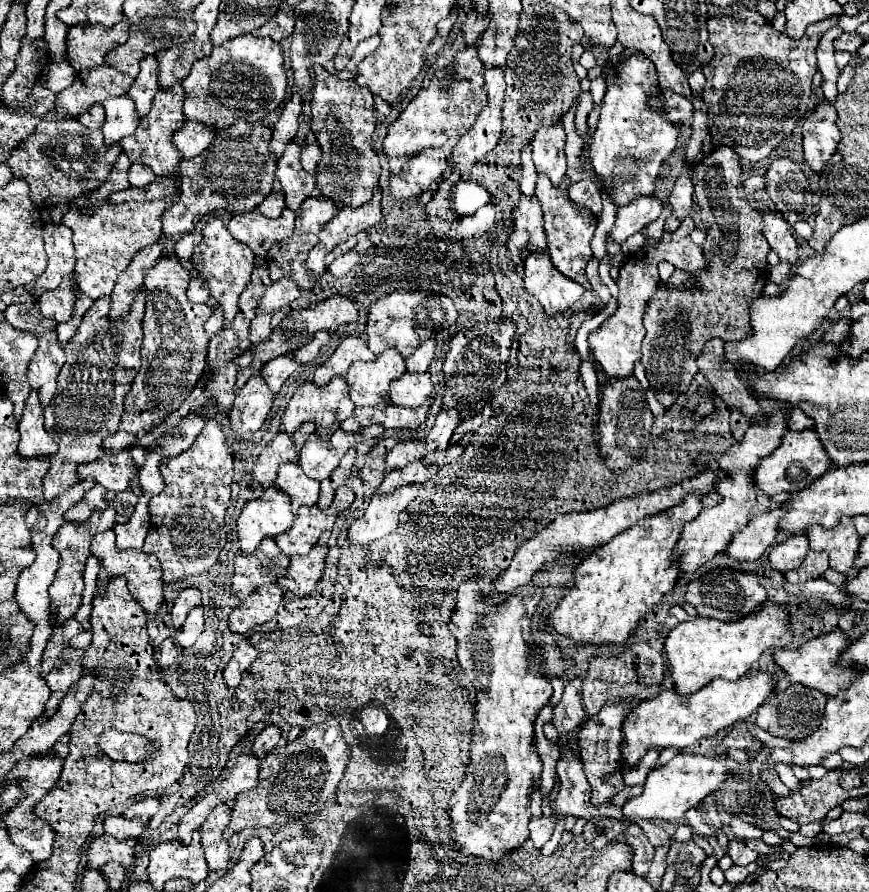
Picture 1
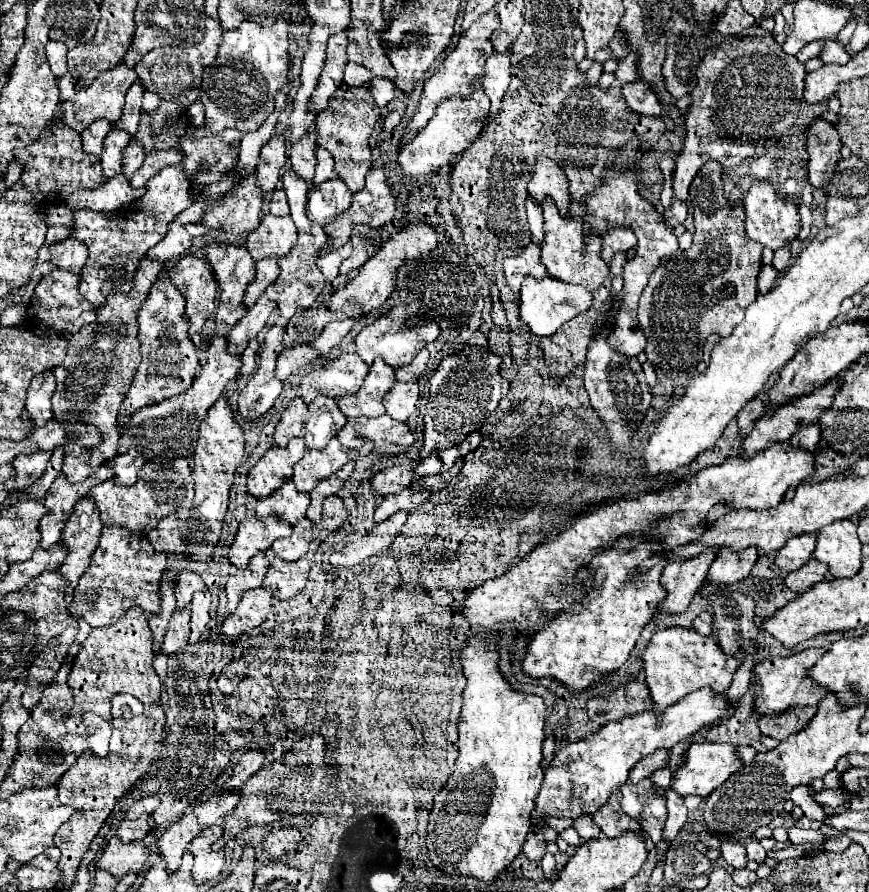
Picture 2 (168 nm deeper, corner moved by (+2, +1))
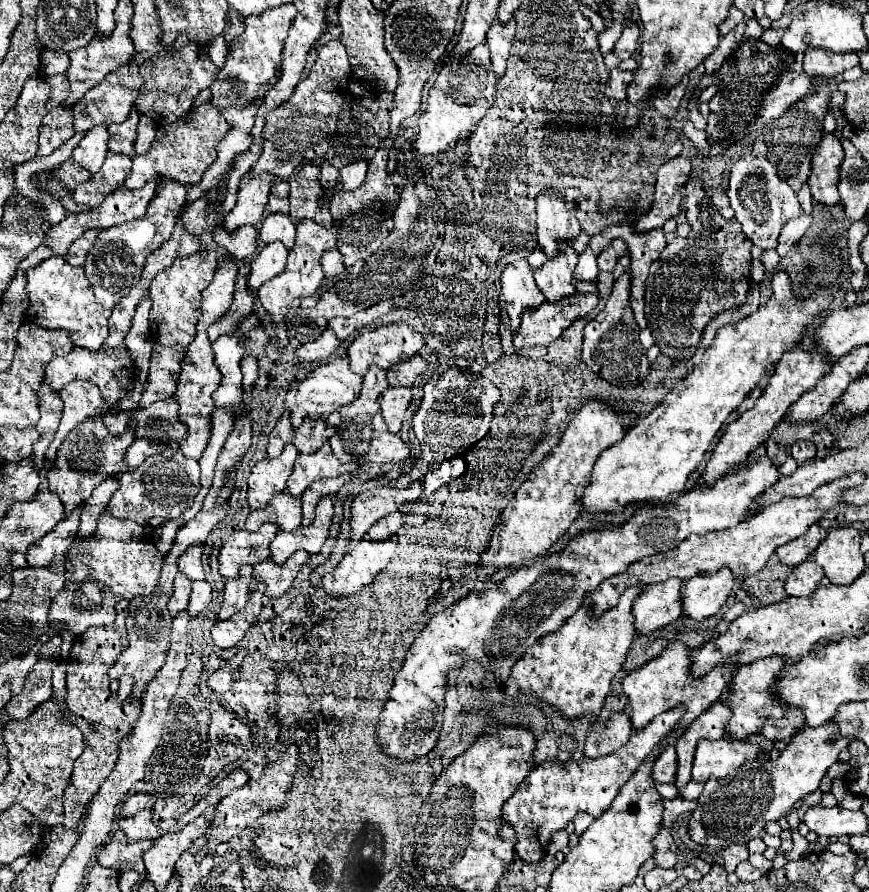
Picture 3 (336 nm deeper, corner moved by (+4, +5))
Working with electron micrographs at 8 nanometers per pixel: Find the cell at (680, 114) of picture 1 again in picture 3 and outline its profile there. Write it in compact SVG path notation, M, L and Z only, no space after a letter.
M614 68L610 72L610 80L608 80L608 86L606 86L606 96L610 100L618 100L618 102L626 100L626 88L632 82L632 78L634 78L632 72L622 72L622 70Z

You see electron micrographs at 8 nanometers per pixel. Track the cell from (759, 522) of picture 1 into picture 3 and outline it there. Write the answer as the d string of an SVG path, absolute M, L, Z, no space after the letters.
M720 568L714 574L698 574L690 578L682 592L684 614L696 622L718 614L734 586L734 580L736 576L730 568Z

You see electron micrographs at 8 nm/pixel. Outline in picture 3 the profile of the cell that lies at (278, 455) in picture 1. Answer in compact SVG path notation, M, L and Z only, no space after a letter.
M286 444L278 458L260 460L248 476L248 502L250 508L264 508L270 498L286 488L286 480L292 472L298 450L294 444Z

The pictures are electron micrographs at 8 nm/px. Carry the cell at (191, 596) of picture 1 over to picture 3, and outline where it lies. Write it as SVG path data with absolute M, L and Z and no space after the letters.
M196 544L194 548L188 548L184 556L180 556L178 570L188 578L188 580L204 580L204 568L202 568L202 544Z

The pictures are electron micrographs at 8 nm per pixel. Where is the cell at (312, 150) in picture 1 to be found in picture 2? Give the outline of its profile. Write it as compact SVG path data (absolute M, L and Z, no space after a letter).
M324 148L316 150L316 158L318 158L318 164L316 164L314 184L320 184L320 182L334 176L334 160L332 160L332 154L328 150L324 150Z

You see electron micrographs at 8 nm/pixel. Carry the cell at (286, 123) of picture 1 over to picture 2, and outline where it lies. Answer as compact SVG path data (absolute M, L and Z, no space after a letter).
M272 138L260 152L260 164L254 172L256 186L262 194L268 194L276 188L276 182L280 178L280 170L284 170L286 164L286 142L284 138Z

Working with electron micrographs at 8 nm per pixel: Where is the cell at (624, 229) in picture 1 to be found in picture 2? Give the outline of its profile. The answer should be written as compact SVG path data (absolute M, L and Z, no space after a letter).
M612 228L608 236L602 238L602 260L610 264L616 252L626 252L634 246L636 246L636 236L630 228Z

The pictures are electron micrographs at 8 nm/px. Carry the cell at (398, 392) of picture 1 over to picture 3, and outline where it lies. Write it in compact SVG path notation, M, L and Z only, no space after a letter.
M404 386L388 388L382 392L380 412L382 412L390 432L396 434L402 428L402 418L410 406L410 400L412 400L412 392L410 392L410 388L404 388Z

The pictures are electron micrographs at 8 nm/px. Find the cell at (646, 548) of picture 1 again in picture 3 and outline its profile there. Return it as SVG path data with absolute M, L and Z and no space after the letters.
M642 588L624 590L620 602L600 616L594 616L594 604L590 604L590 596L586 596L584 604L566 620L562 628L558 628L558 632L546 634L514 664L506 682L506 694L516 698L516 688L522 694L534 692L538 698L556 706L566 718L582 714L596 718L602 710L604 698L608 696L610 682L622 668L626 652L634 640L636 628L630 608L640 592Z

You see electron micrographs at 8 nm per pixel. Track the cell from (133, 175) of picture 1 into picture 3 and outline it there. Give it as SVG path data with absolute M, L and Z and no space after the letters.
M202 104L200 108L188 112L186 116L182 116L180 120L160 126L154 138L152 148L134 158L134 166L130 176L126 178L124 186L126 188L142 188L148 180L152 180L154 176L168 176L180 184L188 184L194 186L202 180L206 168L210 168L210 164L214 164L216 160L216 144L226 136L226 132L230 132L230 124L226 124L226 118L220 116L220 112L216 108L210 108L208 104Z

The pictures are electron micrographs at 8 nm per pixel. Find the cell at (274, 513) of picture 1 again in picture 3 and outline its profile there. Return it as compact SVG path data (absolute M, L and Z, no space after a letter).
M264 524L260 526L260 530L256 532L248 532L248 530L236 530L228 536L228 544L222 544L220 548L220 556L218 556L218 562L220 562L220 572L224 578L238 578L236 570L240 570L242 564L258 564L262 560L266 560L270 556L270 542L274 538L274 534L278 532L278 526L276 524Z

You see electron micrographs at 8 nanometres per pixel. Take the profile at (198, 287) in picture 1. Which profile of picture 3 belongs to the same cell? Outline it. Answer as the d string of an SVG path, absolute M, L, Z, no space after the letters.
M204 250L186 258L174 260L172 266L158 272L150 286L150 334L162 344L188 346L196 336L196 324L200 320L200 298L202 290L210 284L216 272L216 252Z

